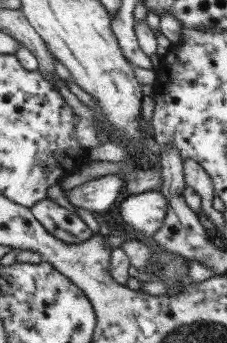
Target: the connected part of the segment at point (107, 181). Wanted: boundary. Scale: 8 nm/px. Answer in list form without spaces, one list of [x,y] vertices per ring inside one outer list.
[[[116,174],[102,176],[72,190],[66,190],[64,194],[73,207],[94,214],[110,209],[110,206],[116,202],[124,182],[125,180]]]

